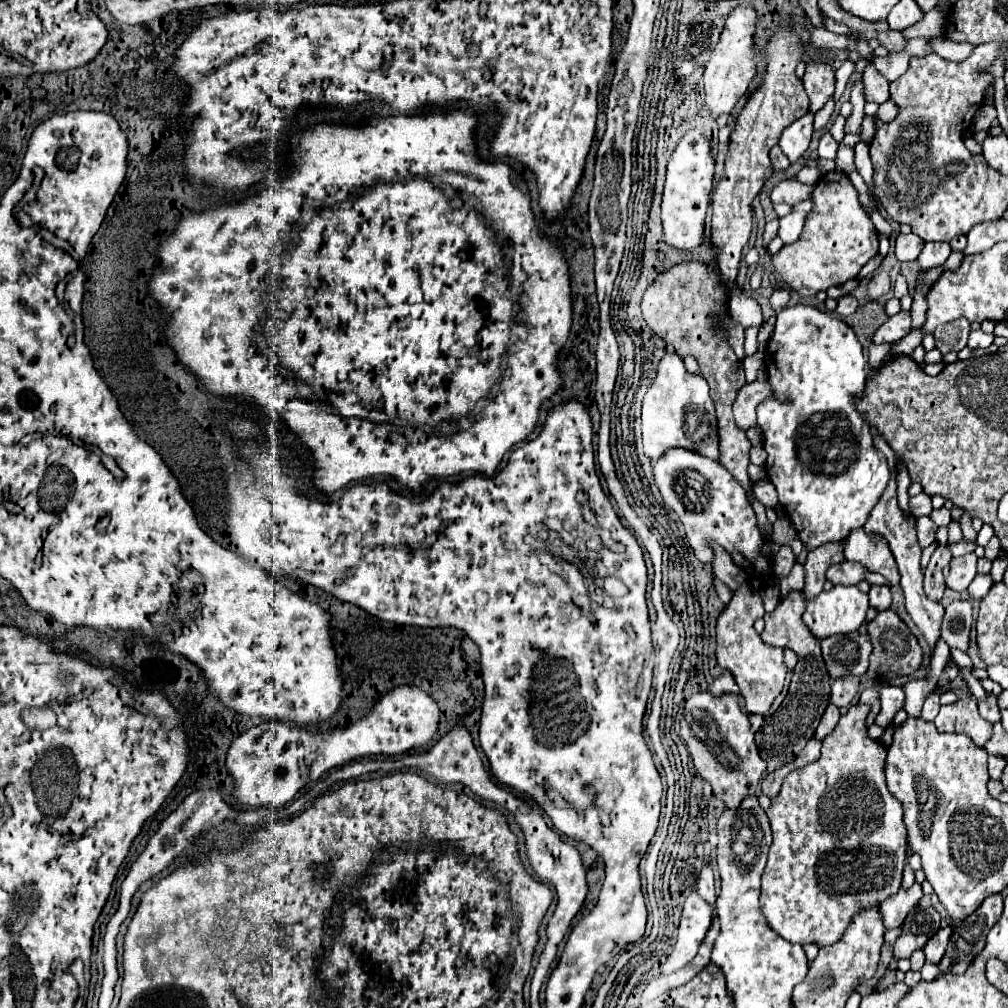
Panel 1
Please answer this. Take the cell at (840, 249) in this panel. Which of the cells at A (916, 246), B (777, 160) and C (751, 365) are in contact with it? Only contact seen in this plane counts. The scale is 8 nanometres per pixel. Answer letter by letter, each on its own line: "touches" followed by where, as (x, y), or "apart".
A: apart
B: apart
C: apart

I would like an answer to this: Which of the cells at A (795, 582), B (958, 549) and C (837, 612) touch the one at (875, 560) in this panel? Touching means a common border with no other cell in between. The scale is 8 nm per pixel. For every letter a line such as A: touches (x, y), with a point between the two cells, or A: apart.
A: apart
B: apart
C: apart

